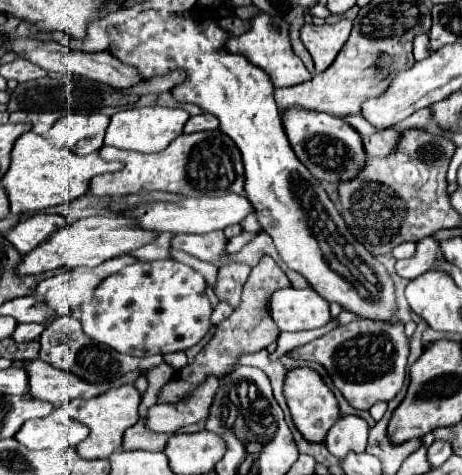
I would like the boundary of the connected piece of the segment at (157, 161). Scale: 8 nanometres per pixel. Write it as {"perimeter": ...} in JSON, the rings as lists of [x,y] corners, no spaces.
{"perimeter":[[[218,129],[180,135],[164,151],[152,155],[138,151],[120,151],[106,145],[98,153],[104,161],[122,161],[124,169],[118,173],[96,175],[90,181],[88,189],[88,193],[96,197],[116,197],[146,191],[168,191],[182,197],[218,197],[222,193],[244,193],[242,155],[236,143]]]}

